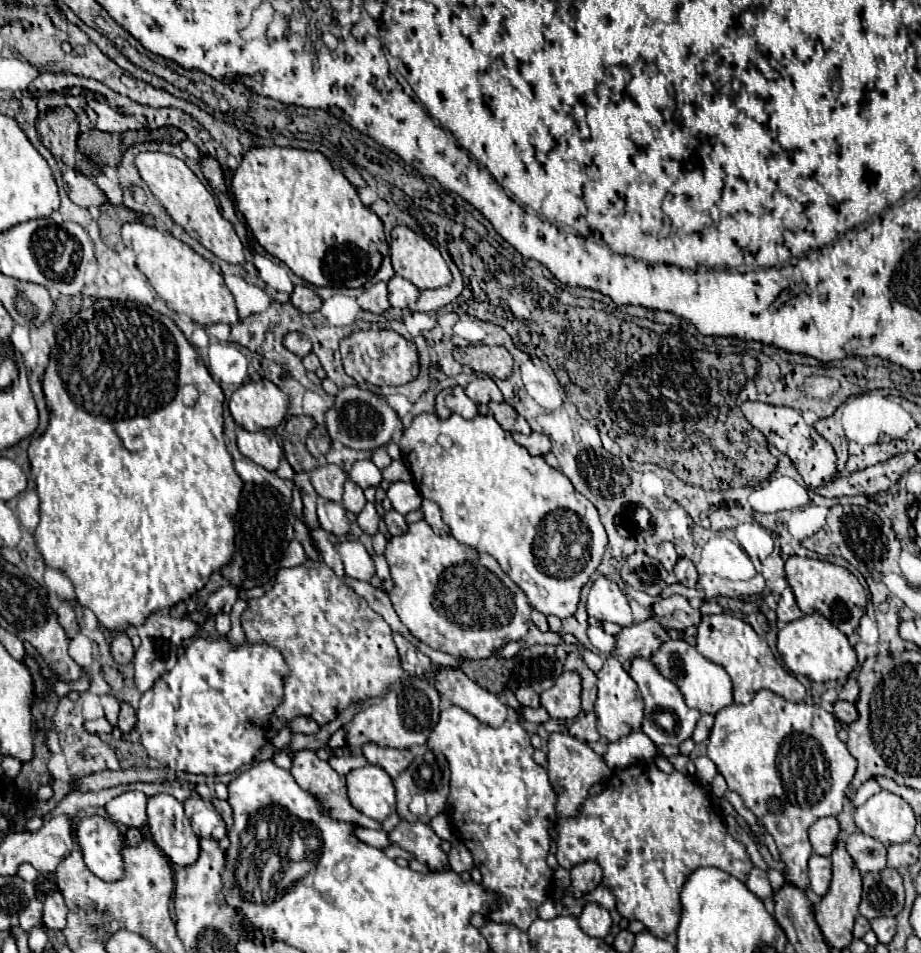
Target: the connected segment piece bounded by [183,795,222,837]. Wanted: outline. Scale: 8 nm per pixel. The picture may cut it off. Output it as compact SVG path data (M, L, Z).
M194 795L183 802L184 811L186 805L194 805L194 811L188 815L194 832L201 837L211 836L213 829L221 822L221 816L209 800Z

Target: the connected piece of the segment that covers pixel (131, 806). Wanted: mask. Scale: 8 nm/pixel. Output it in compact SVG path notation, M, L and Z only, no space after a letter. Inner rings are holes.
M124 792L106 804L106 812L116 824L140 828L146 822L146 800L142 792Z

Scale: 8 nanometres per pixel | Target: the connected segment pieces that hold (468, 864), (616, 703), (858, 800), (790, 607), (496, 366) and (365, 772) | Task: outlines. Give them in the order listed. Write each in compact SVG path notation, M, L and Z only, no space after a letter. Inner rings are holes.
M456 841L452 844L448 859L451 869L458 874L470 872L474 868L472 855L462 844L462 841Z
M608 656L598 676L598 700L596 700L596 714L598 714L598 732L608 738L610 742L616 742L618 738L626 736L630 730L638 730L642 722L642 698L638 692L636 682L628 676L628 672L620 666L620 662L614 656Z
M870 778L870 780L866 780L860 788L858 788L858 792L856 792L856 796L854 796L854 806L862 806L872 794L876 794L876 792L880 792L880 786L874 782L874 778Z
M786 588L780 596L780 602L778 602L778 608L776 608L776 614L778 614L778 620L780 622L792 622L792 620L798 620L802 618L802 610L798 608L796 600L794 600L794 594L790 588Z
M464 346L454 350L454 358L460 364L470 366L476 374L486 374L490 378L506 380L512 374L512 356L506 348L502 346Z
M380 766L356 768L346 774L348 798L350 804L374 818L376 822L384 822L392 812L396 812L396 792L392 778Z

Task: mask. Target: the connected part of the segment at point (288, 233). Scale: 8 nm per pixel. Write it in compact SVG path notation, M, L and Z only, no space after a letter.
M280 146L250 148L234 172L232 194L236 208L244 214L246 226L258 244L268 254L282 260L296 276L314 286L360 288L374 278L382 258L388 254L382 220L360 202L356 188L342 172L334 170L320 152Z

